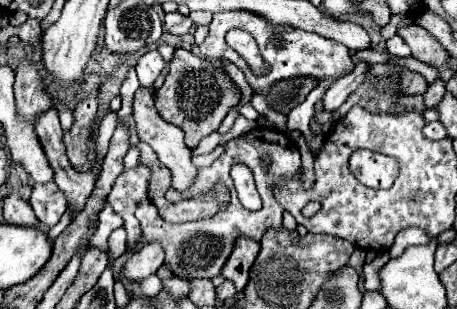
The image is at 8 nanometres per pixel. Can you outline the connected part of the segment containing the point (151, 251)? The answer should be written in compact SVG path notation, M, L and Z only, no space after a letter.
M158 242L144 246L138 254L132 254L124 268L122 268L122 276L130 282L140 282L144 278L148 278L150 274L156 274L156 270L162 266L164 262L164 250L160 248Z

